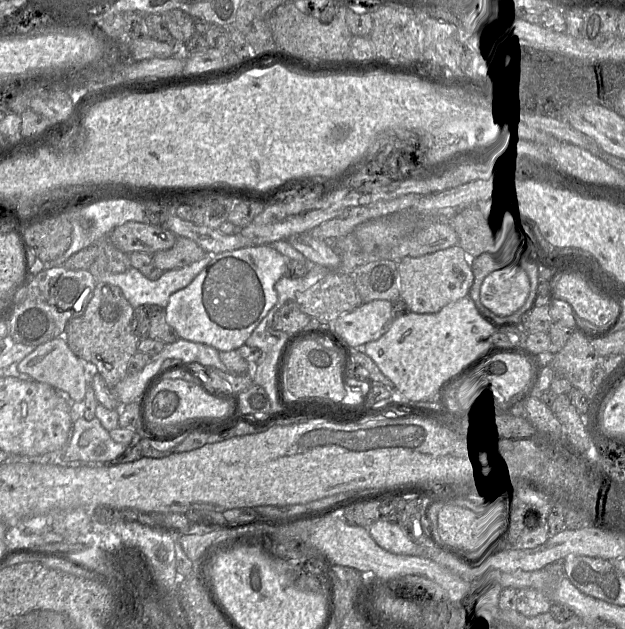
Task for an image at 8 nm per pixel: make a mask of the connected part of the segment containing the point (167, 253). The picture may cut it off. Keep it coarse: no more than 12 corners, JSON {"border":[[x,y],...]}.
{"border":[[193,240],[174,245],[152,255],[154,265],[172,270],[206,256]]}

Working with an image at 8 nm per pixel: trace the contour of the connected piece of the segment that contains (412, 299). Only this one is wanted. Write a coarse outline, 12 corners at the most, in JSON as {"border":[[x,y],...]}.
{"border":[[459,245],[397,263],[408,311],[437,313],[469,296]]}

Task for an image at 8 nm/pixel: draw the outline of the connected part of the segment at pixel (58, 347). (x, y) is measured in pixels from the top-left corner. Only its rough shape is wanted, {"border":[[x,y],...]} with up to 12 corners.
{"border":[[63,336],[38,345],[18,363],[32,379],[82,402],[82,359]]}

